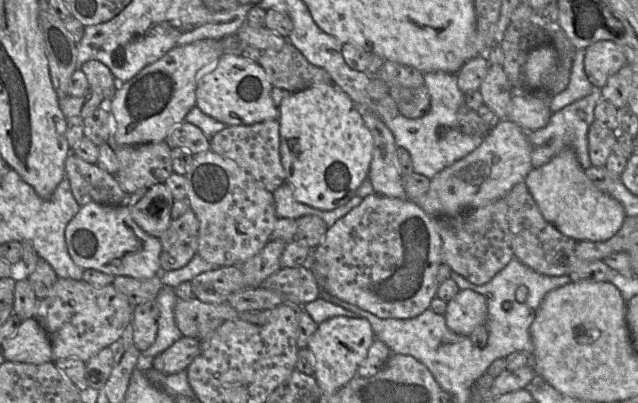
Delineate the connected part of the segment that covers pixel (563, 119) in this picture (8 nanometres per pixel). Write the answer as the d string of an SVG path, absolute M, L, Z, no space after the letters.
M595 89L586 97L554 112L551 115L549 123L545 127L527 132L527 138L533 146L532 150L534 153L539 150L539 146L540 151L543 150L541 153L541 166L549 162L565 148L572 148L575 151L577 159L583 169L586 170L592 166L588 151L588 130L595 120L595 107L602 99L603 97L600 89Z

